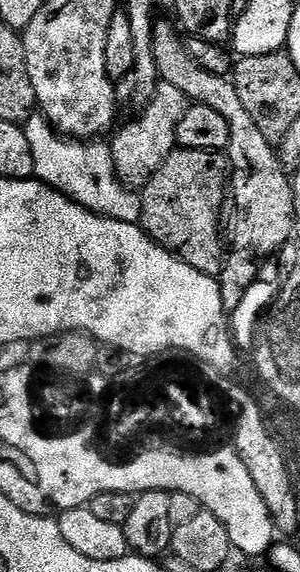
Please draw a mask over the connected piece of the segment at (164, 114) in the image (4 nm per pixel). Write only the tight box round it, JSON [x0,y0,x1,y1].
[111,82,191,189]

